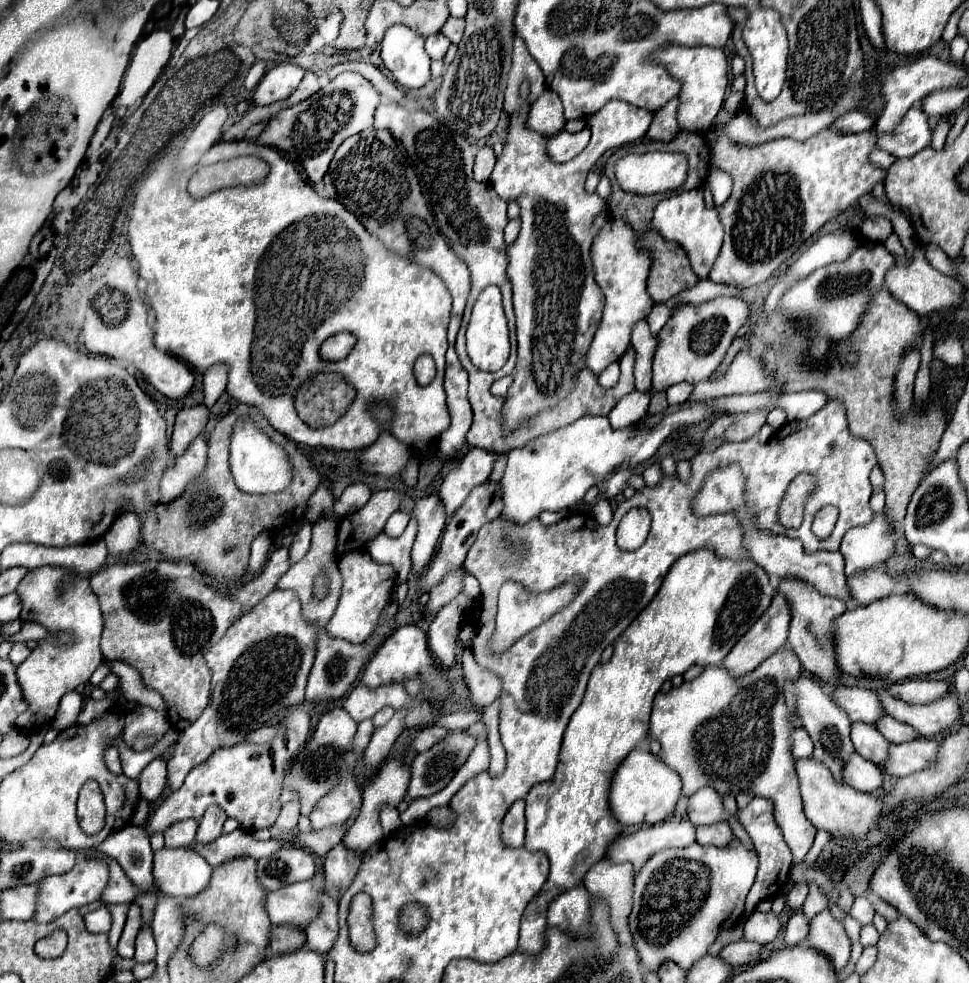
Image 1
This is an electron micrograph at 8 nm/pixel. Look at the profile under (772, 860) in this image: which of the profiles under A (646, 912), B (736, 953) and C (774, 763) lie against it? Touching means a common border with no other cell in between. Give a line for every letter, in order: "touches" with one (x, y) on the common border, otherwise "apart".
A: touches (755, 874)
B: apart
C: touches (778, 826)

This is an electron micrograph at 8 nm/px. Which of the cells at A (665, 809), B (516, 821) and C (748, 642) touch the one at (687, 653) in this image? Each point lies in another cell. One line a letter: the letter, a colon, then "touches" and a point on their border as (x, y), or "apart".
A: touches (609, 786)
B: touches (525, 821)
C: touches (747, 630)

